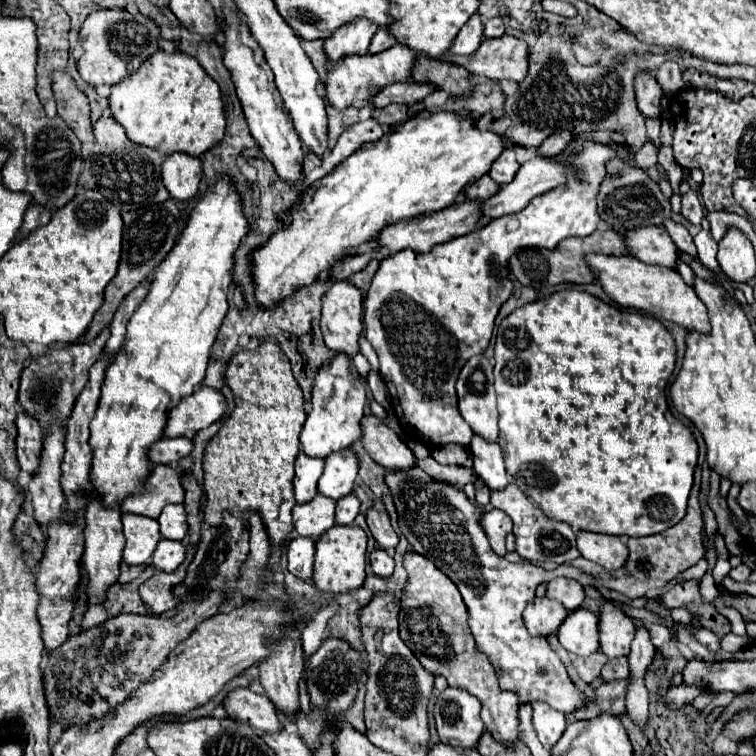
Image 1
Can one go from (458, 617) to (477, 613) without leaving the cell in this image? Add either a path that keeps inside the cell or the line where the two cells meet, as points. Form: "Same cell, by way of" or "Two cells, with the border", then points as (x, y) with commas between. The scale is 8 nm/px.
Two cells, with the border (450, 579), (460, 591), (465, 609), (468, 611), (468, 626), (472, 633), (473, 641), (476, 643), (479, 653), (482, 653)

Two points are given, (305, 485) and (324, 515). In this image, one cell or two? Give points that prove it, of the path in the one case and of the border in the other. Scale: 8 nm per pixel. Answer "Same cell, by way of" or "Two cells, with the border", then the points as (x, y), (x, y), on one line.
Two cells, with the border (296, 505), (304, 505), (308, 502), (311, 502), (317, 496), (317, 494)

